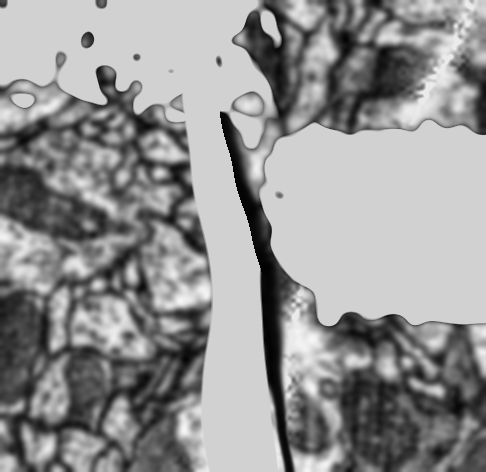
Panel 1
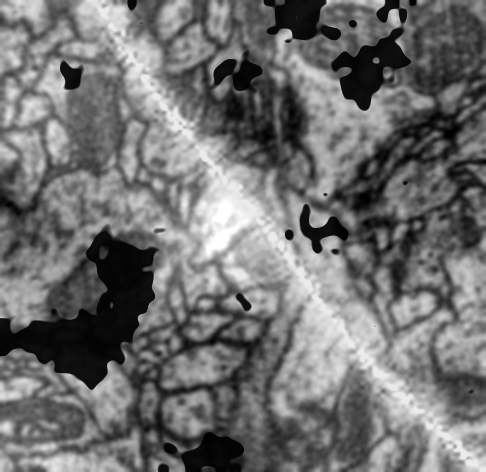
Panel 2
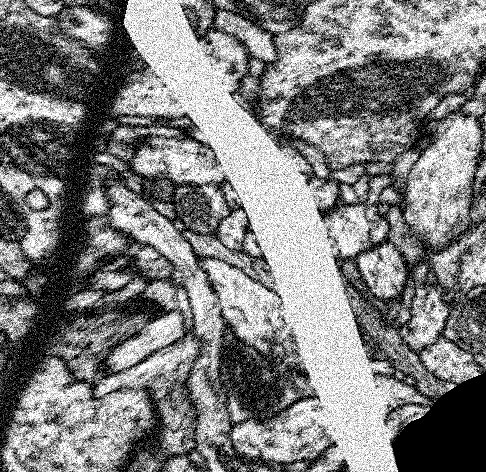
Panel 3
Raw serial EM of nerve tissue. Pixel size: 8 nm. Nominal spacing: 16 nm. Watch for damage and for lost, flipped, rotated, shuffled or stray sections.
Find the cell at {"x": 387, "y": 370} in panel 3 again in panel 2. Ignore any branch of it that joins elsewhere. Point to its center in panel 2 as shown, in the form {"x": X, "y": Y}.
{"x": 361, "y": 428}

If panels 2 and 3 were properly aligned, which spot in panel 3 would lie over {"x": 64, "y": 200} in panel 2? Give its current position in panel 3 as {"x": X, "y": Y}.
{"x": 354, "y": 7}

